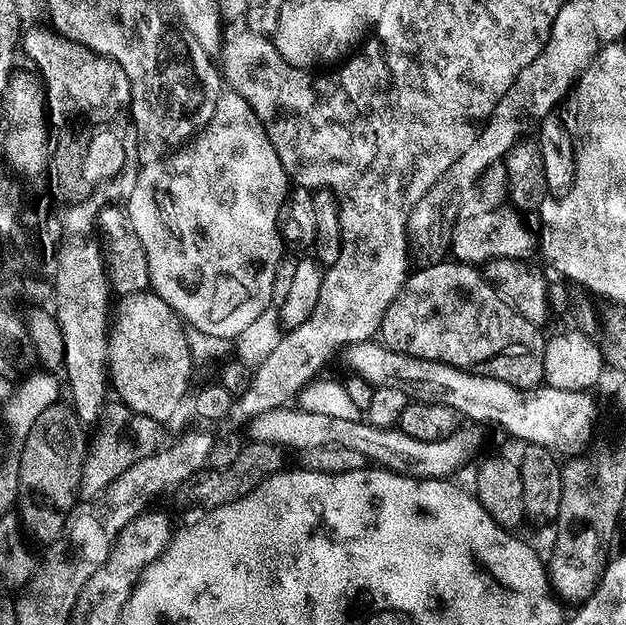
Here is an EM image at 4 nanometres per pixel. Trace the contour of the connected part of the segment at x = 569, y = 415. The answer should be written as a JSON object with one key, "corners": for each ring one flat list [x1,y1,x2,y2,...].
{"corners":[[379,340,354,343,345,349,343,354,345,364,353,370,351,373,373,388,389,386,400,390,410,400,446,404,457,410,467,421,469,418,472,422,489,422,492,426,502,426,506,433,522,438,522,442,526,444,544,446,561,455,564,453,564,456,572,456,583,451,585,449,583,446,592,436,592,425,596,422,596,406,592,403,593,395,583,390,566,392,562,388,543,384,534,390,519,390,517,386,506,384,506,380,492,378,489,374,472,374,468,370,460,370,445,362,409,358,407,354,399,354,388,349]]}

